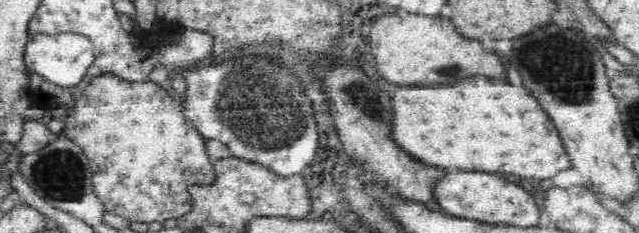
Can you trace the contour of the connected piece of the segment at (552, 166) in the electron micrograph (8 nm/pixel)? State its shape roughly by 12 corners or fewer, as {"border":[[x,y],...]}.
{"border":[[525,86],[397,88],[416,159],[544,184],[572,167]]}

